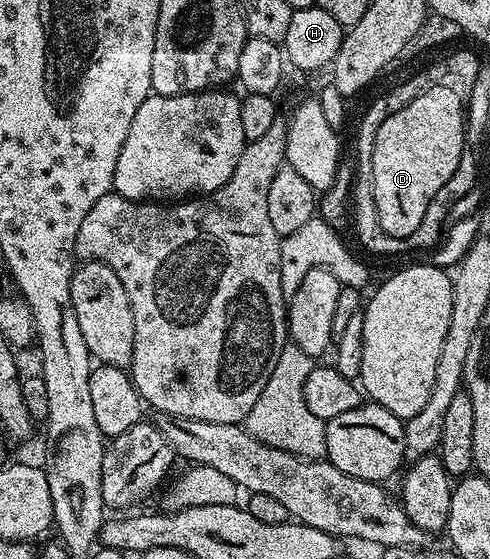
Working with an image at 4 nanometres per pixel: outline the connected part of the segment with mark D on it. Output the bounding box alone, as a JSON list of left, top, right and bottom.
[373,88,466,235]

